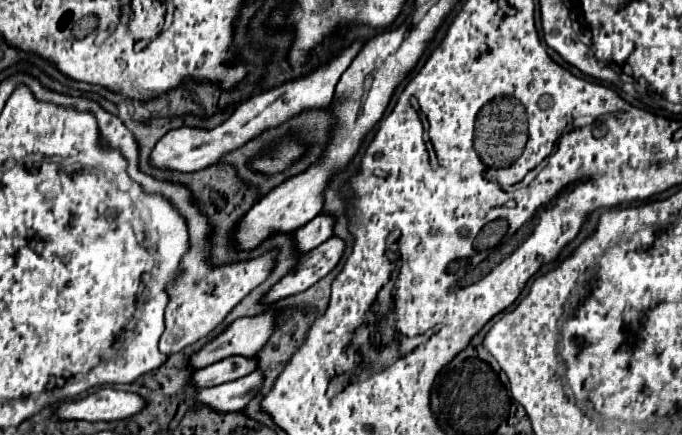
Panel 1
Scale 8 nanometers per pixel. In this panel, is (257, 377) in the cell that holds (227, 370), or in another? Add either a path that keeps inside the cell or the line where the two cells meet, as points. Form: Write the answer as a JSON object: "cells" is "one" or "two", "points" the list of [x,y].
{"cells":"two","points":[[199,390],[220,386],[225,384],[225,382],[238,380],[256,371]]}

